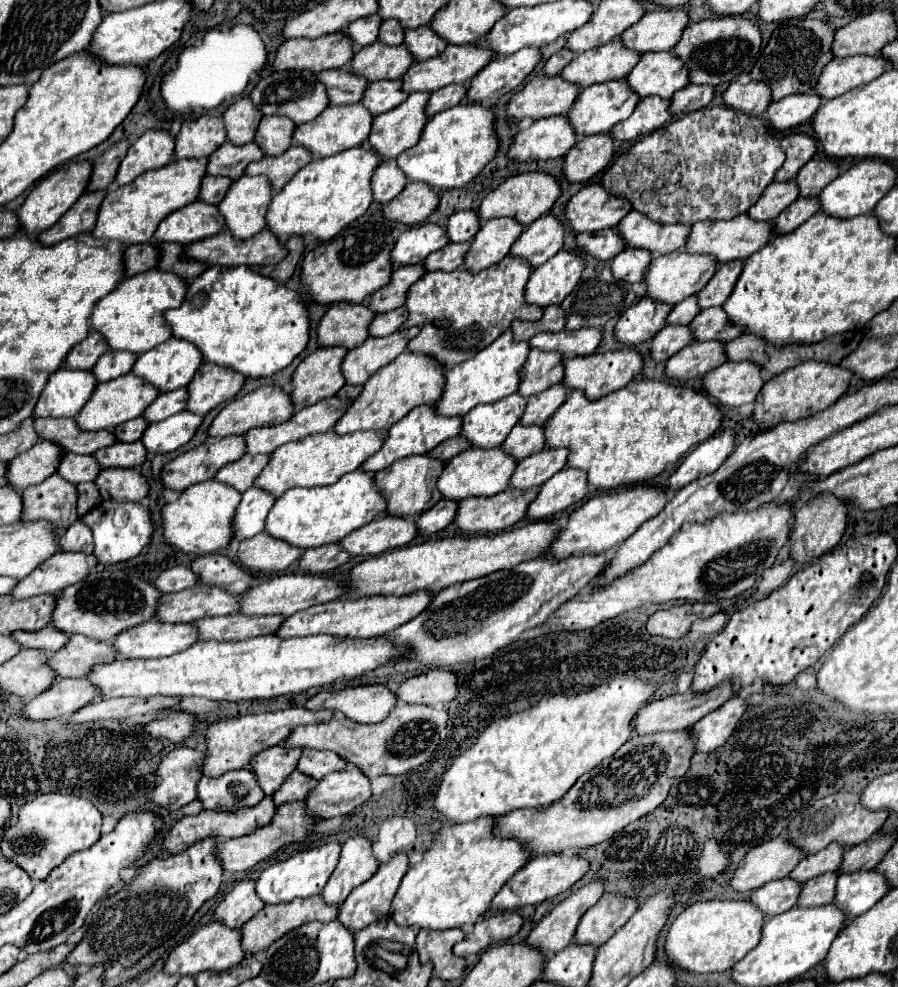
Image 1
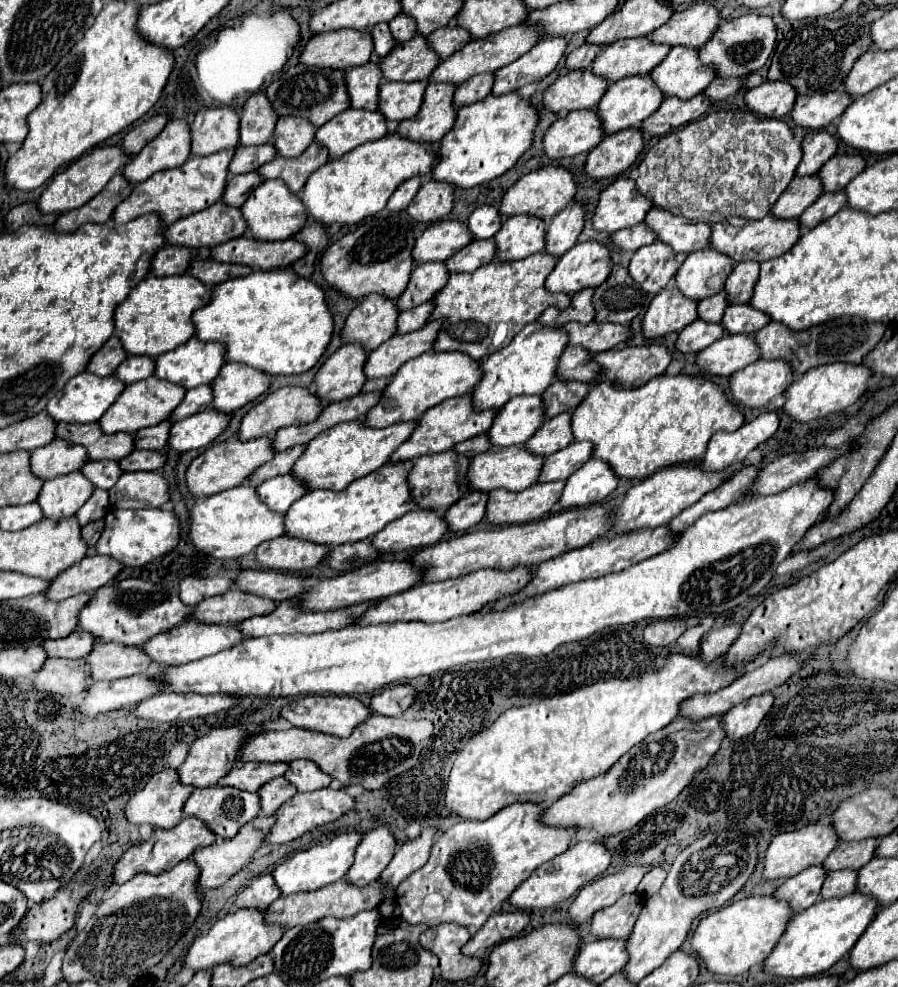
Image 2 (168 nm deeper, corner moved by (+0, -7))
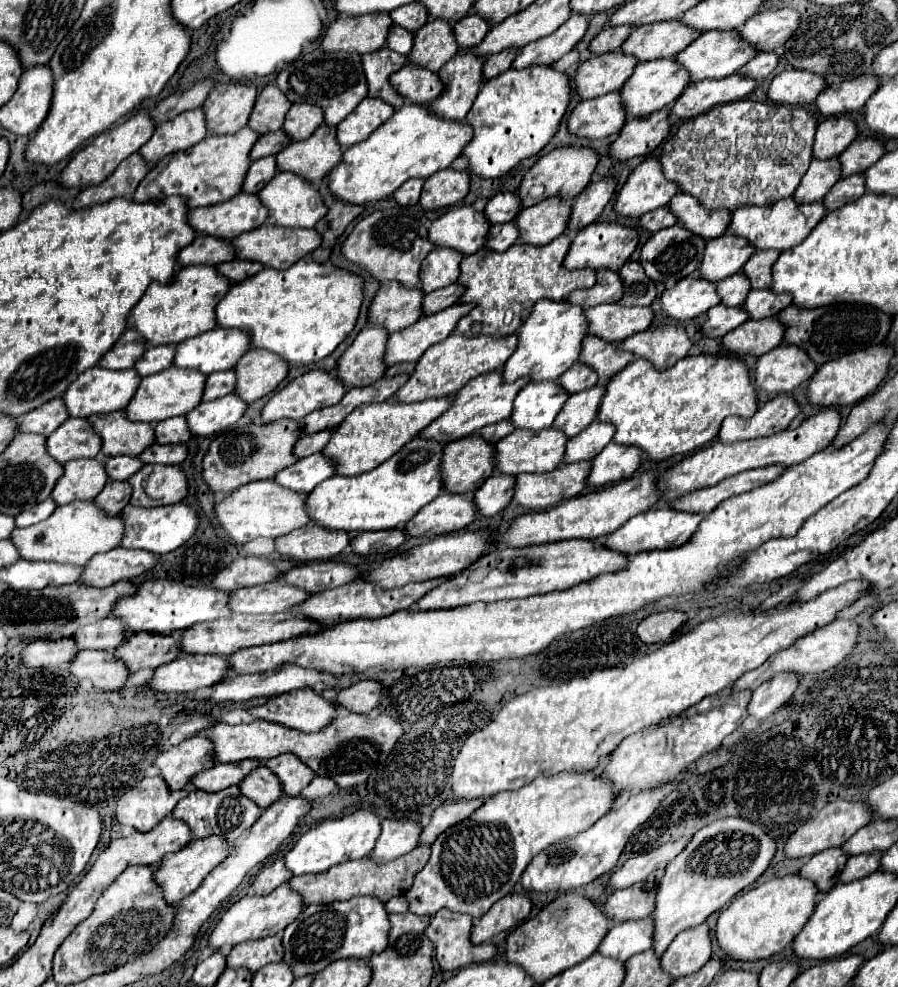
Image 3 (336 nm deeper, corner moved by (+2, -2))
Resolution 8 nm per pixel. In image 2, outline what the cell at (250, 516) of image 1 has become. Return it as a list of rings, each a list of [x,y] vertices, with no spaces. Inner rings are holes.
[[[294,474],[274,476],[258,486],[260,498],[276,512],[286,512],[298,498],[308,492],[308,484]]]

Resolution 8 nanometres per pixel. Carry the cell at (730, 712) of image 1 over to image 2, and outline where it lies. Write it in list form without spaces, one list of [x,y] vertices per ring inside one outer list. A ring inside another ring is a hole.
[[[766,692],[760,696],[752,696],[742,704],[734,706],[732,710],[728,710],[722,722],[728,740],[740,740],[746,734],[752,734],[764,720],[764,716],[770,712],[772,704],[774,704],[774,696],[772,692]]]

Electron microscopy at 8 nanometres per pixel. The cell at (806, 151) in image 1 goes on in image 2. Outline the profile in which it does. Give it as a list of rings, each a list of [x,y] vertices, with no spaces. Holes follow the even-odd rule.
[[[826,130],[810,132],[802,140],[802,148],[804,148],[804,158],[796,170],[796,176],[810,176],[810,174],[816,174],[820,166],[836,154],[838,140]]]

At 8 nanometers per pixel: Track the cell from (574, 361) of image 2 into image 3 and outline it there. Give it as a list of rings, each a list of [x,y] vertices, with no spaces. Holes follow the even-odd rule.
[[[590,335],[582,341],[582,351],[578,357],[580,363],[588,365],[598,373],[600,381],[606,381],[614,373],[622,371],[632,359],[634,357],[630,357],[630,353],[618,353],[618,349],[614,349],[614,343],[606,343]]]

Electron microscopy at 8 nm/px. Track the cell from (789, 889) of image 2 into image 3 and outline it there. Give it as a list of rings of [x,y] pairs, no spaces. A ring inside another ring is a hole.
[[[838,849],[820,851],[818,855],[812,855],[800,869],[800,877],[814,881],[818,887],[818,895],[824,895],[836,881],[838,881],[838,869],[846,863],[846,853]]]

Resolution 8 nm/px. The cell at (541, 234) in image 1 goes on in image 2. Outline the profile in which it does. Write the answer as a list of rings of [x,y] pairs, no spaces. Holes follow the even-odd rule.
[[[568,204],[560,214],[556,214],[546,232],[544,252],[560,258],[566,250],[570,250],[584,228],[586,214],[588,208],[584,204]]]

